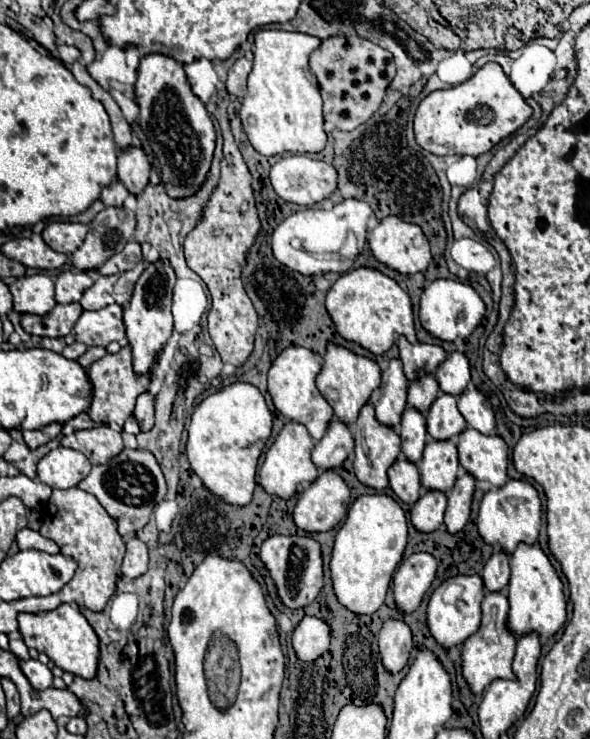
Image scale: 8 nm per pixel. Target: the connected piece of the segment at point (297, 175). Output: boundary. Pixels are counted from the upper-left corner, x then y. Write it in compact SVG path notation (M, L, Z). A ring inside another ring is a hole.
M287 155L279 159L271 167L269 179L271 179L275 193L281 199L289 203L297 203L297 205L307 205L307 207L323 201L337 189L337 171L333 169L333 165L317 161L317 159L309 159L307 155Z

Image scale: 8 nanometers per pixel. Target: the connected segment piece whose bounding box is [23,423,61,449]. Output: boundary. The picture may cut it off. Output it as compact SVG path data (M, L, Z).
M51 423L43 429L35 429L35 431L23 431L23 437L25 437L25 443L29 449L37 449L39 445L51 441L53 437L57 437L61 433L61 425L59 423Z

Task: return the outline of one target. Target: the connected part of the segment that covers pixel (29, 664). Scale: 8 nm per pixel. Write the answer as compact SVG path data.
M37 659L21 661L21 667L23 667L23 673L27 675L27 679L31 681L31 685L35 689L47 689L53 685L53 673L41 661L37 661Z

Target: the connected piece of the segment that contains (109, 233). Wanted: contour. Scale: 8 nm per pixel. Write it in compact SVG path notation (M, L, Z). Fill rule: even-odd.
M105 207L89 223L83 245L73 253L71 265L89 271L103 265L111 255L123 251L135 231L135 213L125 207Z

